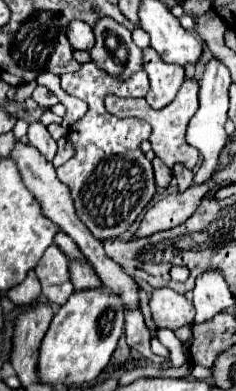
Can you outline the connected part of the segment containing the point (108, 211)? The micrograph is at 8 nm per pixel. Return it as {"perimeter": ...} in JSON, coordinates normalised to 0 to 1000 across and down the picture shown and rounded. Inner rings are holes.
{"perimeter":[[[390,156],[356,161],[339,182],[254,192],[263,228],[373,263],[373,284],[297,330],[297,355],[322,371],[322,396],[237,432],[246,458],[297,478],[331,555],[424,616],[517,601],[636,519],[661,468],[644,417],[593,386],[593,361],[627,355],[636,320],[593,304],[500,304],[441,279],[449,243],[500,248],[610,248],[636,228],[627,192],[593,182],[551,207],[466,202],[398,171]]]}

